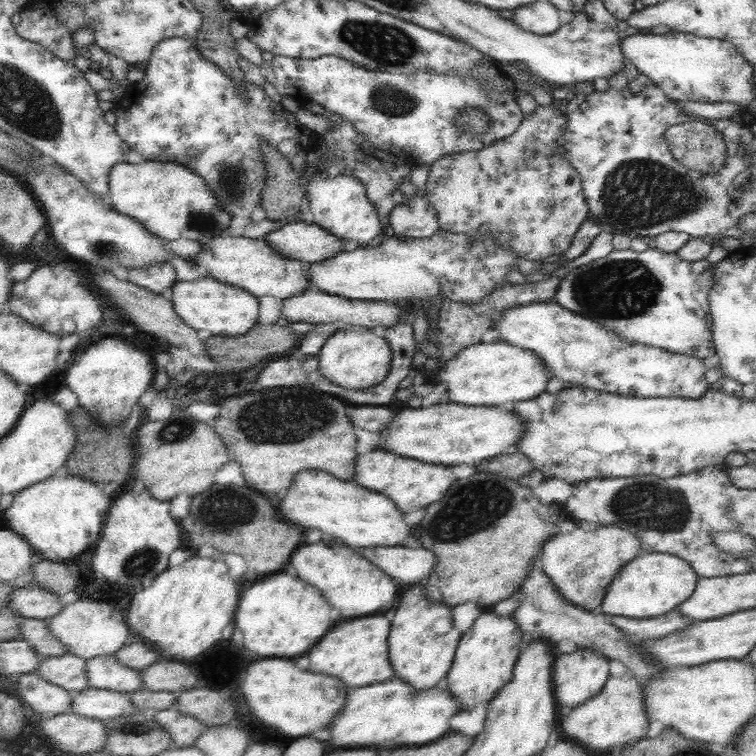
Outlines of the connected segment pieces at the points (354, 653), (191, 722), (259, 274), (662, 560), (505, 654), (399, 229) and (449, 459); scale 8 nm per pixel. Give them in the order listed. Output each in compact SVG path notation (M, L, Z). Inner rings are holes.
M369 616L369 618L355 618L351 622L345 622L341 626L335 626L331 632L327 632L309 652L307 660L309 666L307 672L333 676L341 680L341 684L347 688L357 686L369 686L381 680L393 680L393 668L389 662L389 622L383 616Z
M175 708L155 712L153 720L171 736L173 748L191 748L195 738L207 728L205 724L201 724L195 718L181 716Z
M233 234L227 238L211 238L207 242L201 242L201 252L195 258L189 258L189 264L203 266L209 278L221 284L241 288L253 294L255 298L273 296L273 298L285 300L285 298L305 292L305 288L309 286L309 272L305 264L301 264L299 260L283 258L279 252L269 248L265 240L241 238L239 234Z
M641 554L629 560L621 572L617 572L615 580L609 582L609 588L601 600L599 610L611 616L625 618L657 618L667 612L673 612L681 606L681 602L689 600L697 584L697 574L689 568L685 560L669 554Z
M483 610L473 622L473 628L469 632L461 634L459 646L453 656L453 664L449 672L445 674L447 690L457 700L459 712L469 712L477 704L489 704L489 700L495 698L495 694L511 682L513 666L519 658L519 644L521 644L521 632L517 624L513 622L513 616L499 618L489 610Z
M419 194L415 198L405 198L403 204L395 204L387 216L387 226L393 238L403 240L425 240L439 230L435 208Z
M437 404L429 408L409 408L393 416L393 422L381 432L379 450L395 456L419 460L423 464L437 466L479 466L505 448L513 448L523 432L523 422L513 410L485 408L485 406L461 406L461 404Z

